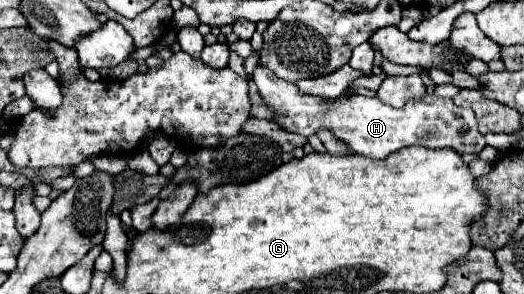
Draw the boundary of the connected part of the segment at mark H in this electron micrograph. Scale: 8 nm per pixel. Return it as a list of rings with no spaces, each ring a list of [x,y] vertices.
[[[257,66],[253,80],[259,88],[263,102],[273,110],[273,120],[293,134],[309,138],[319,130],[327,128],[337,140],[345,142],[353,154],[363,154],[369,158],[387,158],[409,144],[421,144],[425,148],[453,148],[459,154],[477,154],[485,148],[485,136],[479,134],[477,118],[468,108],[455,106],[451,98],[437,98],[435,94],[425,94],[419,102],[409,102],[403,110],[395,110],[379,98],[367,96],[339,96],[339,98],[321,98],[303,94],[297,84],[285,82]]]

